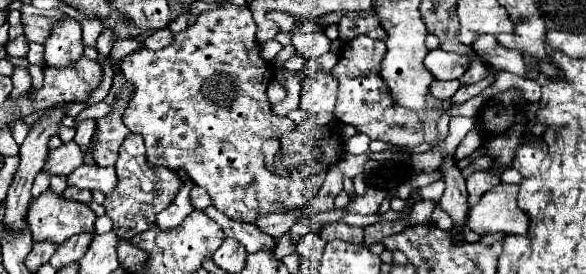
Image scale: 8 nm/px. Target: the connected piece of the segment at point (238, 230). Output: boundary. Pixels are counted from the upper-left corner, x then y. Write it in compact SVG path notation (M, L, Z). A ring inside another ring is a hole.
M206 207L204 213L214 219L226 237L232 237L236 241L240 241L248 253L254 253L262 247L274 247L274 239L266 233L262 233L258 227L254 227L252 223L242 223L242 221L234 221L234 219L228 219L226 215L222 215L216 207Z

